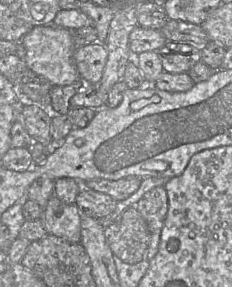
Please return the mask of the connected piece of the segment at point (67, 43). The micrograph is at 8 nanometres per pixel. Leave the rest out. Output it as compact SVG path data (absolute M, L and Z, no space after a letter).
M54 25L36 26L21 39L21 42L25 48L25 65L45 78L52 87L67 86L80 80L73 58L76 48L72 31Z

